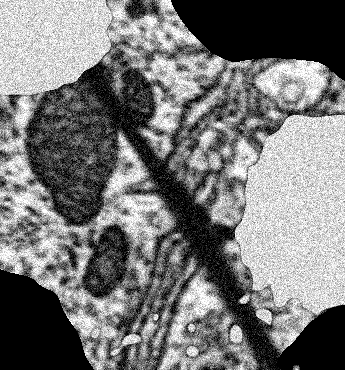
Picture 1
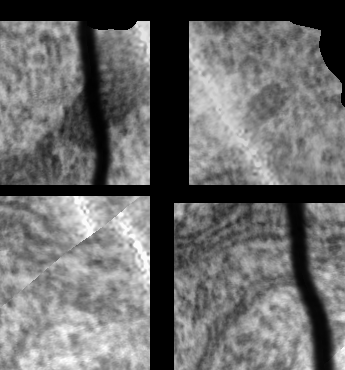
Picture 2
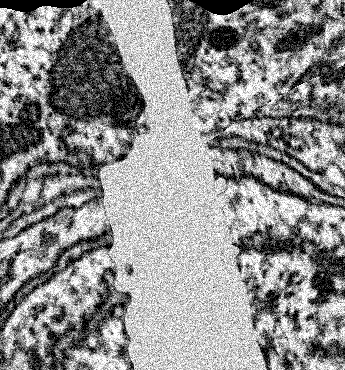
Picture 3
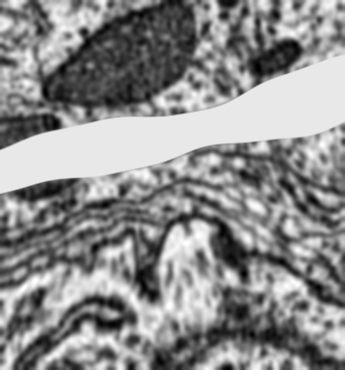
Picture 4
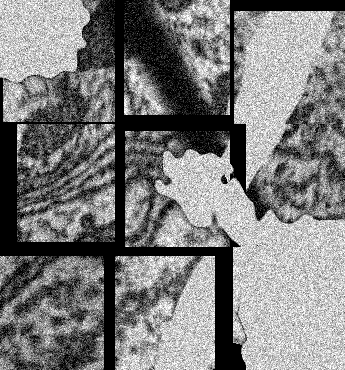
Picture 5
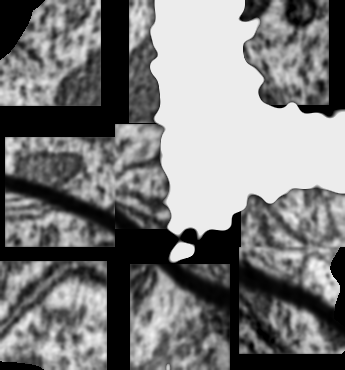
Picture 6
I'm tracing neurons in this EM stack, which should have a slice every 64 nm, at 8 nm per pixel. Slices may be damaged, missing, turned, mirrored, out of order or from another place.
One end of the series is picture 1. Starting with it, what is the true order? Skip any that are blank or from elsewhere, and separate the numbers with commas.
1, 6, 4, 5, 2, 3

